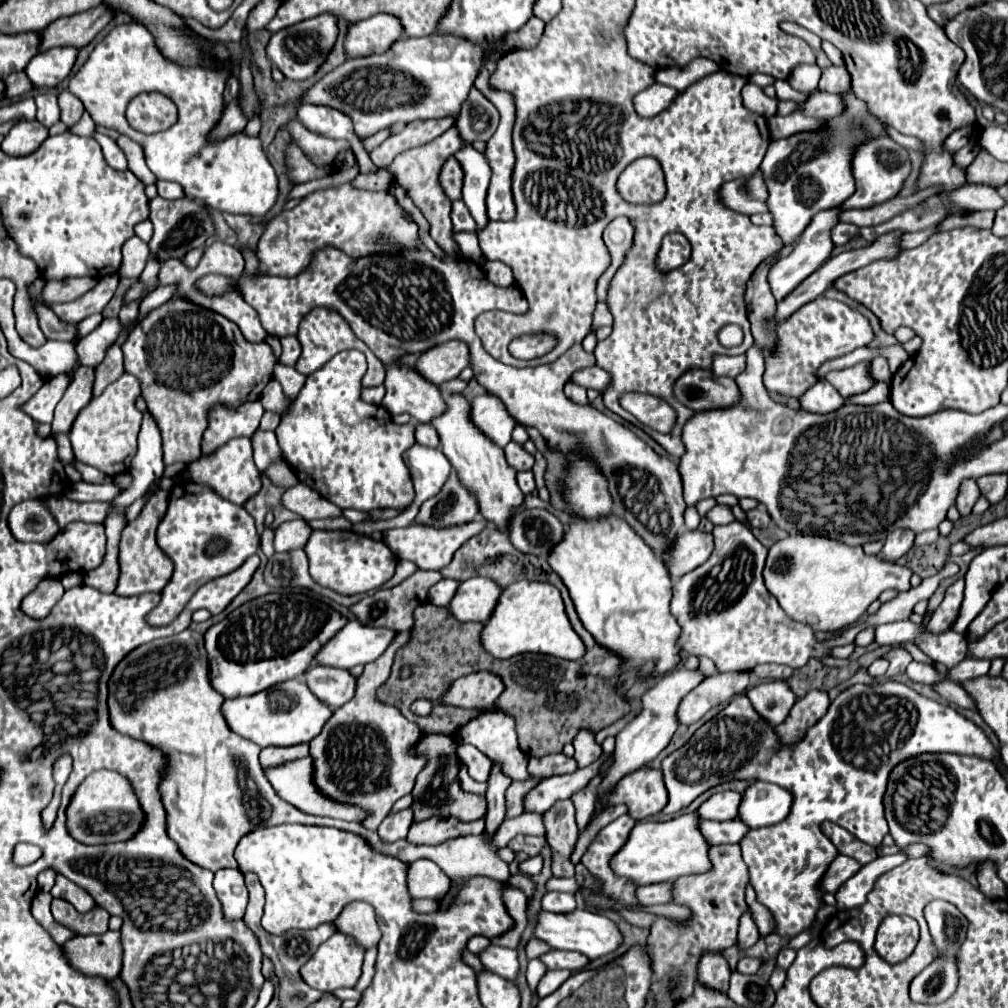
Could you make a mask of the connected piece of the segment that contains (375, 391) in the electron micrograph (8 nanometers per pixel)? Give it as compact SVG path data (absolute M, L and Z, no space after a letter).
M378 386L378 388L364 388L362 390L362 400L364 402L370 402L370 404L380 404L382 402L382 398L384 398L384 388L382 386Z

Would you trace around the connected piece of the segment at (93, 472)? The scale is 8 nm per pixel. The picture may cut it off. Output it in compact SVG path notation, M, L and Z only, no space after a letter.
M76 462L76 468L80 470L80 474L82 474L82 478L84 478L86 482L92 482L92 484L104 484L104 482L106 482L106 474L102 474L102 472L96 470L96 468L90 468L90 466L80 464L80 462Z

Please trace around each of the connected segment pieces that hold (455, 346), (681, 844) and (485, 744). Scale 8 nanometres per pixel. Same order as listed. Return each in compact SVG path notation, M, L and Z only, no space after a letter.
M450 340L430 348L416 362L416 370L430 382L442 384L456 378L470 364L468 344L462 340Z
M682 814L668 822L638 822L628 838L628 844L624 844L624 848L612 858L612 868L616 868L618 876L636 880L638 886L658 884L680 876L708 872L712 868L708 850L710 844L700 832L698 814Z
M492 712L492 714L480 714L476 718L472 718L466 726L462 726L456 732L456 742L458 744L472 744L476 746L482 754L486 754L490 760L500 760L504 774L508 774L512 780L526 780L528 772L526 772L526 764L528 764L528 756L518 748L518 740L516 740L516 722L514 716L508 712Z

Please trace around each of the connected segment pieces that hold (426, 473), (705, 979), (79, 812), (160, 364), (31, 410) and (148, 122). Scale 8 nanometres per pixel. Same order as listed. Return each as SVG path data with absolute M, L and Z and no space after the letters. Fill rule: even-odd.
M414 444L414 446L410 446L410 448L404 452L402 458L404 458L404 464L408 466L410 476L412 476L412 482L414 482L414 490L416 490L416 498L414 498L414 502L404 510L404 514L400 514L400 516L396 516L396 518L392 518L392 520L357 523L353 525L352 531L360 535L371 536L374 531L382 532L386 529L394 528L394 526L400 528L400 526L408 526L408 524L412 524L414 518L416 518L416 514L418 514L418 510L420 510L420 504L422 504L424 500L436 496L436 492L440 492L440 488L444 486L444 480L448 478L450 470L452 470L450 462L446 460L446 456L444 456L438 448L428 448L428 446Z
M704 956L704 960L700 960L698 982L704 988L726 992L728 980L730 980L730 968L728 968L728 962L724 956Z
M109 770L96 771L80 784L66 814L68 814L68 832L76 840L86 842L86 844L130 840L140 832L140 828L144 824L144 812L140 808L140 802L138 802L131 783L119 773ZM112 790L116 790L116 792L112 792ZM120 798L126 798L126 800L120 800Z
M172 298L164 306L152 310L122 344L124 370L142 382L142 396L148 400L150 414L162 432L164 464L194 462L200 458L202 434L208 428L208 412L214 404L238 408L248 400L256 400L272 378L274 356L266 342L248 342L236 324L216 312L208 312L188 300Z
M58 374L52 380L46 380L44 386L24 404L24 410L36 420L36 422L52 422L52 412L56 404L60 402L60 396L66 392L70 384L70 376Z
M160 94L136 96L126 112L128 122L144 134L154 134L170 128L177 121L177 117L177 107Z

